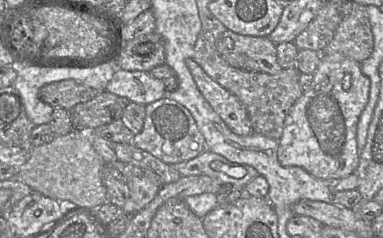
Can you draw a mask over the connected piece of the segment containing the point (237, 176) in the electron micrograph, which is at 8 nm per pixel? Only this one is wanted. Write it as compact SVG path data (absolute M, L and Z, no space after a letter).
M205 150L199 156L173 166L181 176L206 175L217 179L221 185L231 184L243 188L259 173L246 164L236 164L221 155Z

